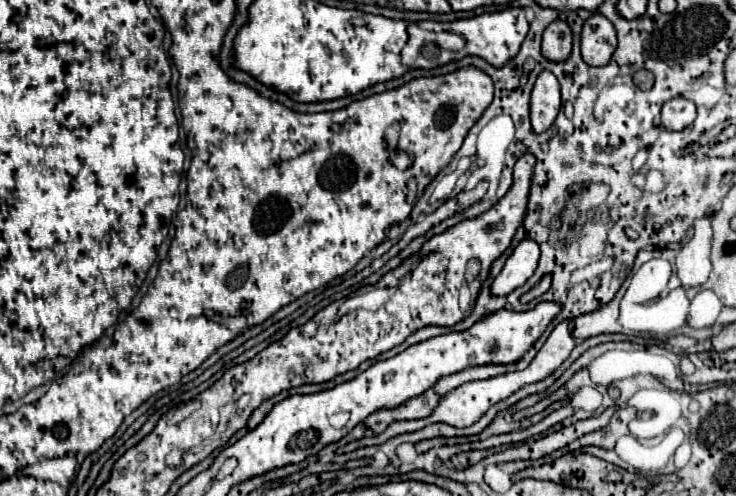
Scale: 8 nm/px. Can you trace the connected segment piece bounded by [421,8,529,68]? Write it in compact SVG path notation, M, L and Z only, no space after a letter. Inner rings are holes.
M507 8L501 12L491 12L491 14L481 14L475 18L465 18L465 20L455 20L455 22L421 22L423 30L447 30L447 32L455 32L459 36L463 36L467 40L467 54L475 54L481 56L483 60L491 62L493 66L501 66L507 64L513 56L517 56L527 30L529 30L529 22L525 18L525 10L523 8Z

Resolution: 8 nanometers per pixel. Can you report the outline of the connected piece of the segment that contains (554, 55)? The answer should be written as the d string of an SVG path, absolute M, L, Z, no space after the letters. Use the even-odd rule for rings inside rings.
M555 20L543 32L541 52L547 60L561 62L561 60L569 58L571 42L573 42L573 32L571 32L569 24L563 20Z

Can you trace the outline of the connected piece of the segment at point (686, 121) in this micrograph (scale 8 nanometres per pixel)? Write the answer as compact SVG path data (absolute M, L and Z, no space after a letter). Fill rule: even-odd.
M673 98L663 104L661 126L667 130L683 130L695 120L695 104L687 98Z

